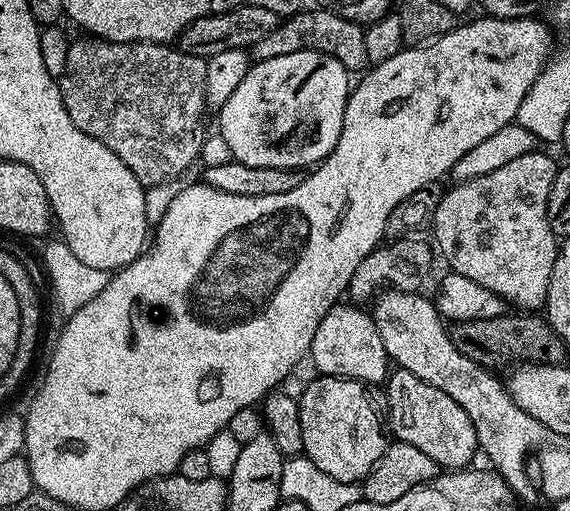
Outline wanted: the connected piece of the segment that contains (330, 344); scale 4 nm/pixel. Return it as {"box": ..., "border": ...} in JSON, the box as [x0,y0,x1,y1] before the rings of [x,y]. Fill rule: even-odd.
{"box":[308,305,391,383],"border":[[[345,305],[332,306],[327,316],[323,316],[319,328],[315,328],[315,340],[311,340],[308,357],[313,358],[317,365],[316,373],[321,376],[330,374],[336,378],[354,378],[360,382],[384,383],[391,363],[383,348],[383,340],[379,340],[373,315],[366,311],[364,314],[360,305]]]}

